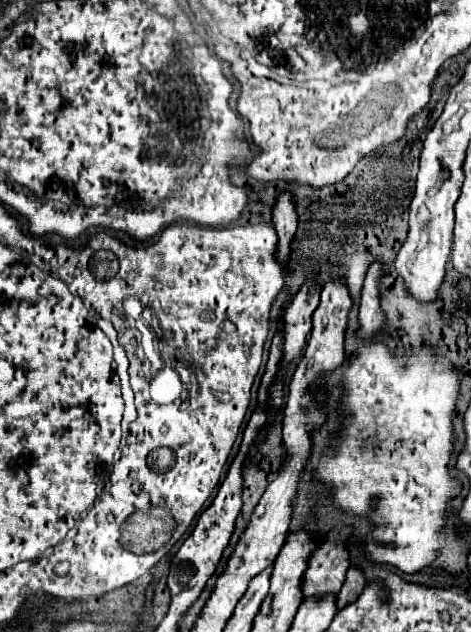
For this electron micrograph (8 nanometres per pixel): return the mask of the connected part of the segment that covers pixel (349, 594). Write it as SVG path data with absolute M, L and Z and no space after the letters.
M351 566L349 572L347 572L347 578L345 578L345 584L343 584L341 592L337 594L337 608L343 608L345 604L357 600L363 586L365 586L363 570L359 566Z

